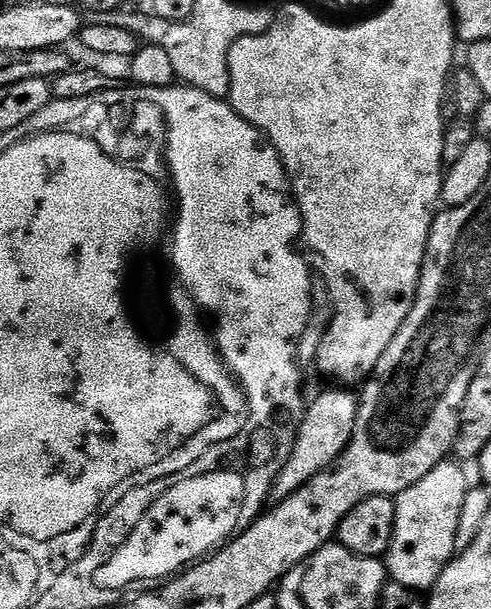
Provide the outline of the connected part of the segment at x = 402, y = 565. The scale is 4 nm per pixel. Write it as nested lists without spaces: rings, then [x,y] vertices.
[[[446,461],[435,465],[427,477],[415,481],[395,502],[395,529],[391,545],[383,556],[388,578],[399,585],[407,585],[412,591],[428,593],[439,581],[443,569],[454,558],[456,529],[463,508],[464,495],[471,488],[465,476],[464,466],[457,461]]]

